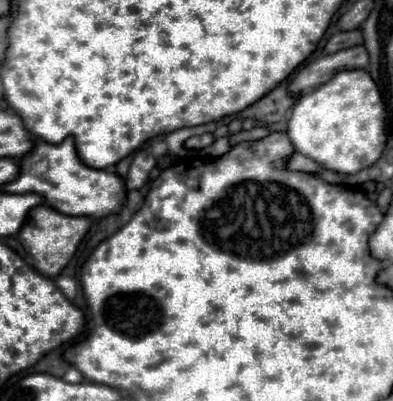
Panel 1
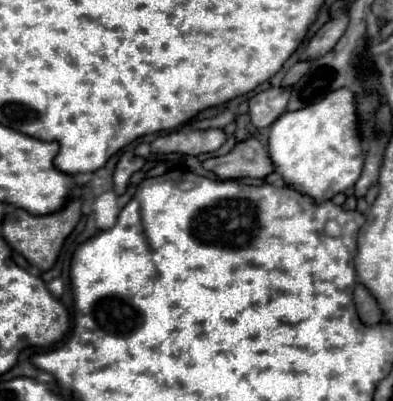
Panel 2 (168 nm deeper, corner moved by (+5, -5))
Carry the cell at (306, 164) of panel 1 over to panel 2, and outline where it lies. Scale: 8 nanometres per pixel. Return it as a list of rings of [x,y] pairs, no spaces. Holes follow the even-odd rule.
[[[247,138],[237,142],[235,148],[217,158],[209,158],[203,162],[203,168],[213,172],[219,178],[259,178],[275,172],[275,164],[267,152],[267,148],[257,138]]]

